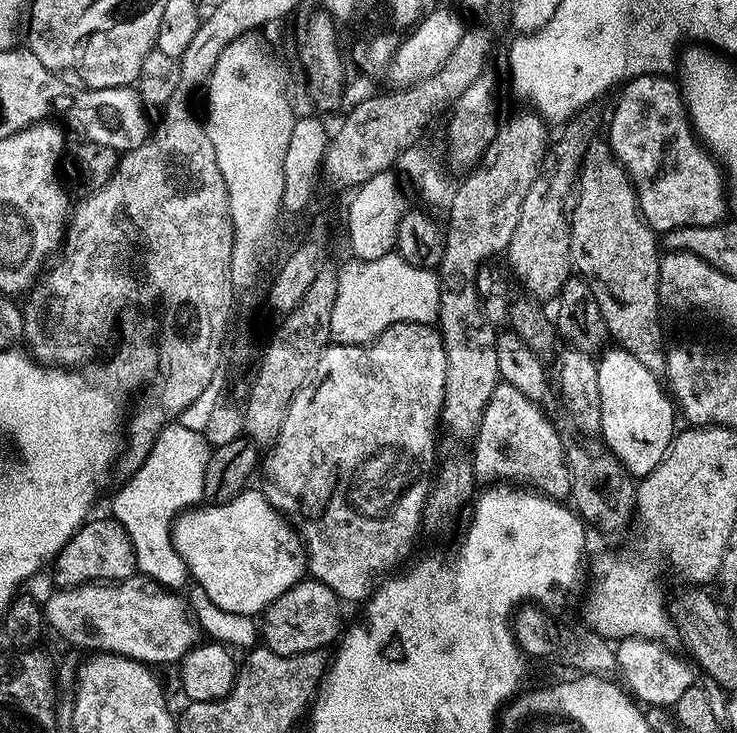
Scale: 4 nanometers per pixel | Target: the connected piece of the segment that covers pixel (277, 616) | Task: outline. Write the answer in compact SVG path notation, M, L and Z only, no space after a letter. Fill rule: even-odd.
M311 578L300 580L290 590L286 590L286 594L274 598L274 602L270 602L270 606L264 609L262 613L264 621L261 619L258 624L258 632L262 637L263 647L269 648L274 654L293 656L303 652L319 652L327 649L327 644L333 643L332 645L335 645L342 632L340 607L342 607L342 601L340 597L334 594L334 590L330 590L330 586Z

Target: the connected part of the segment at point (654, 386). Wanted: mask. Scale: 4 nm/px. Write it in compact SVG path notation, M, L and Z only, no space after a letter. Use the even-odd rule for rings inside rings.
M609 347L599 357L598 390L602 390L600 436L608 443L605 444L607 451L636 478L649 476L654 466L662 462L678 431L677 409L669 393L665 389L664 393L656 380L659 380L657 373L646 370L646 366L642 366L642 362L638 362L638 358L634 358L634 354L625 348Z

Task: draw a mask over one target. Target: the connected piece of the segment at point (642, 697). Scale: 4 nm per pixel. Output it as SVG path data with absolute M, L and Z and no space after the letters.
M631 636L630 639L619 641L615 645L614 659L618 675L621 676L619 679L641 705L657 704L660 708L666 707L667 704L668 707L675 706L678 698L682 698L683 692L693 688L693 665L683 655L675 656L672 651L671 647L657 644L654 640L643 640L637 636Z

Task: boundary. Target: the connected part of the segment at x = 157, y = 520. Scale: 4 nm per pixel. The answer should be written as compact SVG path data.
M168 422L172 424L163 426L157 431L156 437L151 444L149 445L149 450L145 456L143 462L140 464L139 468L135 469L132 474L132 478L123 486L122 490L118 491L113 502L112 502L112 516L113 519L119 521L121 526L127 530L128 535L131 538L132 545L134 546L136 567L139 570L141 575L147 576L147 578L159 582L164 587L170 590L179 589L178 586L182 585L185 581L188 580L187 568L185 563L182 562L180 556L177 553L176 548L172 544L172 526L176 517L180 512L185 511L186 509L197 505L204 497L204 488L205 488L205 474L206 474L206 465L212 457L212 444L209 443L206 438L207 435L203 432L192 430L191 428L186 428L186 426L180 424L179 422Z

